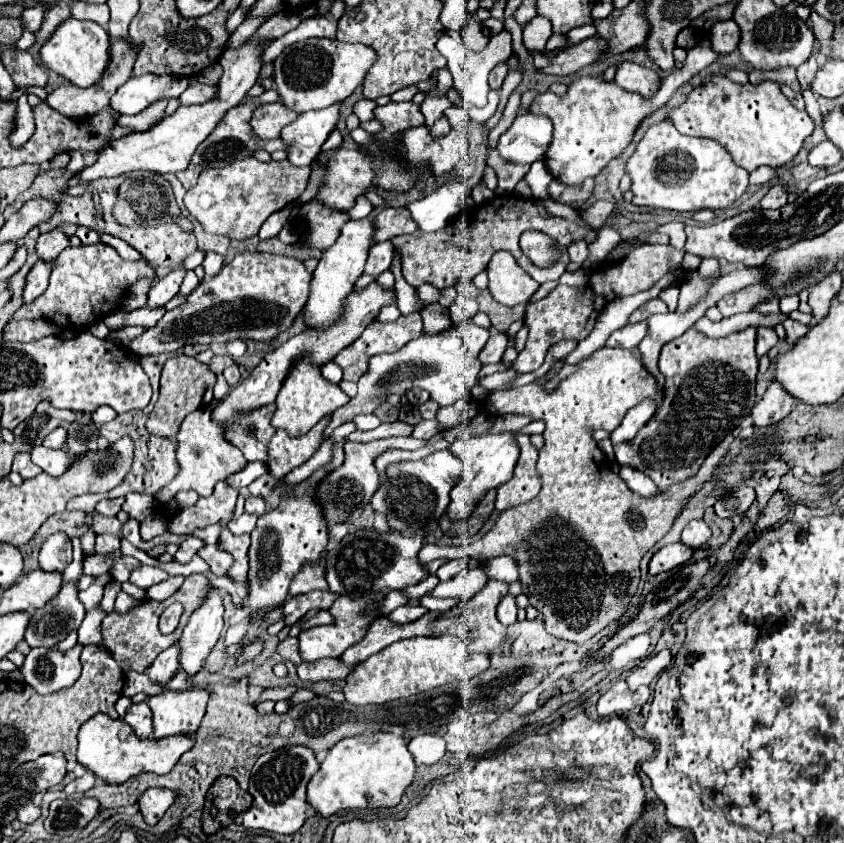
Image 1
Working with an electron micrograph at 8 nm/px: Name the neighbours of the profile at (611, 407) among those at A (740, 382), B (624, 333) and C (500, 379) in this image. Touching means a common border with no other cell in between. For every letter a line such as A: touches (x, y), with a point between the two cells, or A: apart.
A: touches (698, 469)
B: touches (619, 348)
C: touches (498, 388)

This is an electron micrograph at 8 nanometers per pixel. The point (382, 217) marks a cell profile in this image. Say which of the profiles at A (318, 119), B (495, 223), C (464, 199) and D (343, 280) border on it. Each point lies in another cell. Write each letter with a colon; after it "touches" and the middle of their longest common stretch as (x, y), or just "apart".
A: apart
B: touches (404, 233)
C: touches (411, 218)
D: touches (374, 228)

